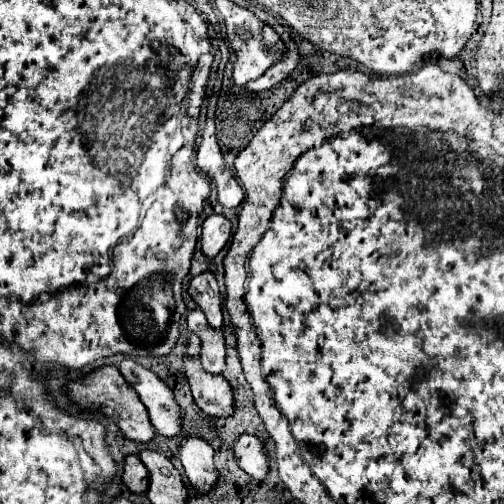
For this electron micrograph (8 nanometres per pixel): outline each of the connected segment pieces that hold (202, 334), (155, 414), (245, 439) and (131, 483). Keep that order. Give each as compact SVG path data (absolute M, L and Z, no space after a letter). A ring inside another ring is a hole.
M200 308L188 310L188 330L202 340L202 366L208 374L222 374L226 368L226 342L224 332L212 328Z
M132 358L122 360L120 372L126 382L132 384L132 388L138 392L140 402L148 408L156 432L168 438L182 436L182 410L174 398L172 388L168 388L164 380L160 380L152 370L144 368Z
M242 434L234 444L238 466L256 480L264 480L268 474L268 454L264 442L258 436Z
M126 456L122 480L124 480L124 484L126 484L132 492L136 492L136 494L148 490L148 470L146 470L146 466L140 462L138 456Z

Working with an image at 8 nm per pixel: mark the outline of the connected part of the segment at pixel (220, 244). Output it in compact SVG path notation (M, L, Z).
M208 216L202 224L202 252L208 258L218 256L218 252L226 246L232 234L232 224L224 216Z

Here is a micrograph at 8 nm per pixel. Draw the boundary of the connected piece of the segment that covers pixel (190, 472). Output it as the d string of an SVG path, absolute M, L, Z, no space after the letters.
M188 438L178 452L190 484L200 492L210 492L220 480L212 446L200 438Z

